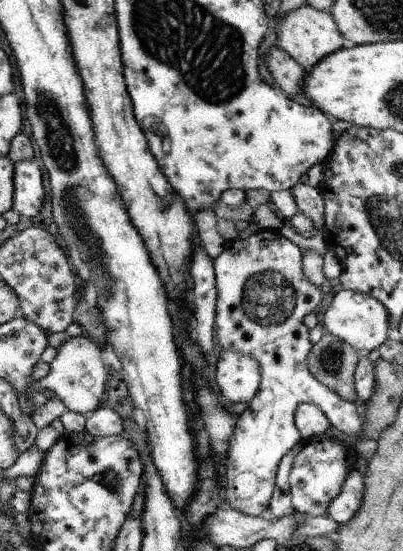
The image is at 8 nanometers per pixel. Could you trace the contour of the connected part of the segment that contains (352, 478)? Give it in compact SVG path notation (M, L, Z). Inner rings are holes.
M357 470L349 472L340 494L332 500L327 516L335 519L340 525L348 523L360 510L364 500L364 476Z

